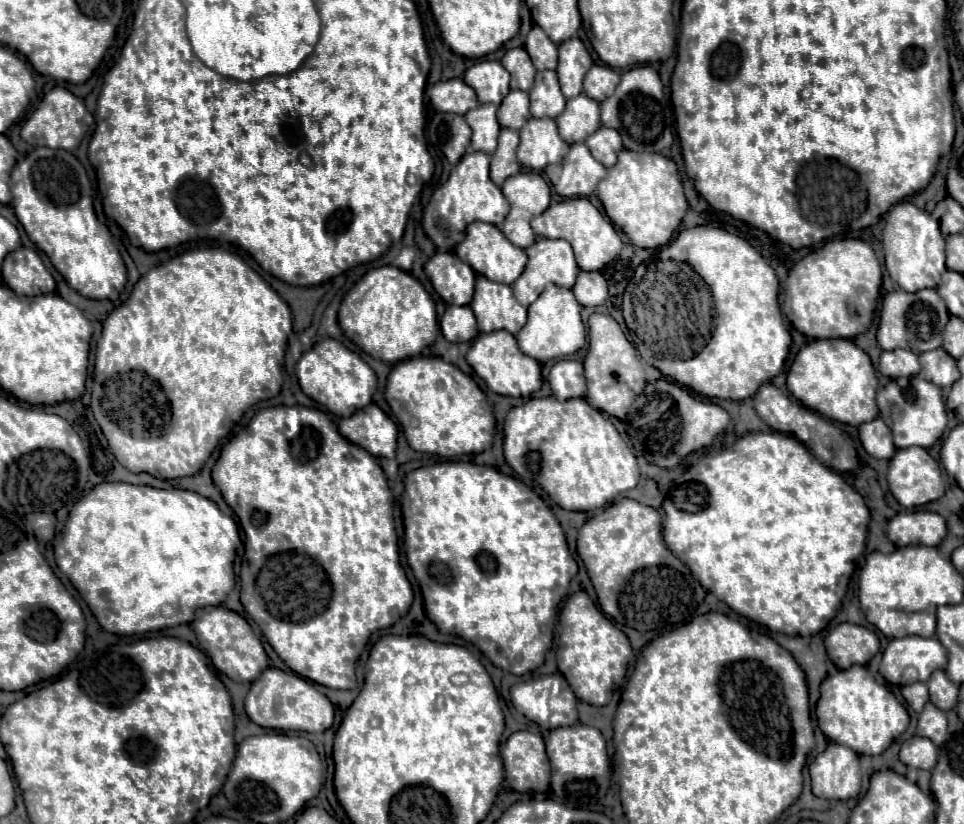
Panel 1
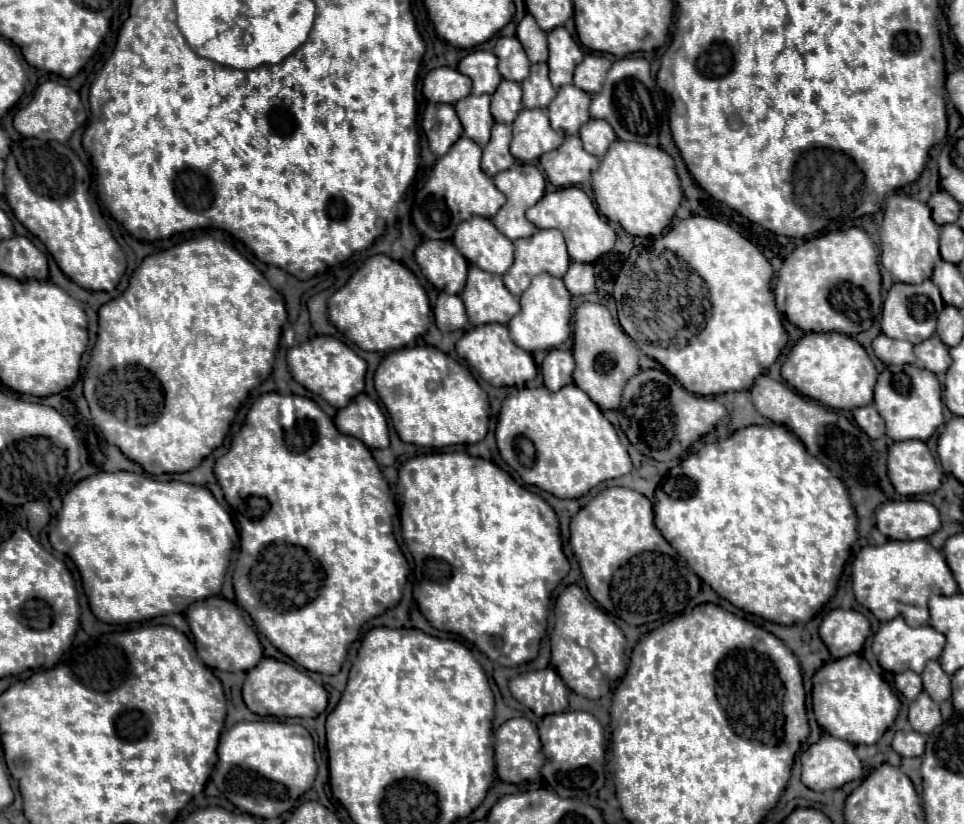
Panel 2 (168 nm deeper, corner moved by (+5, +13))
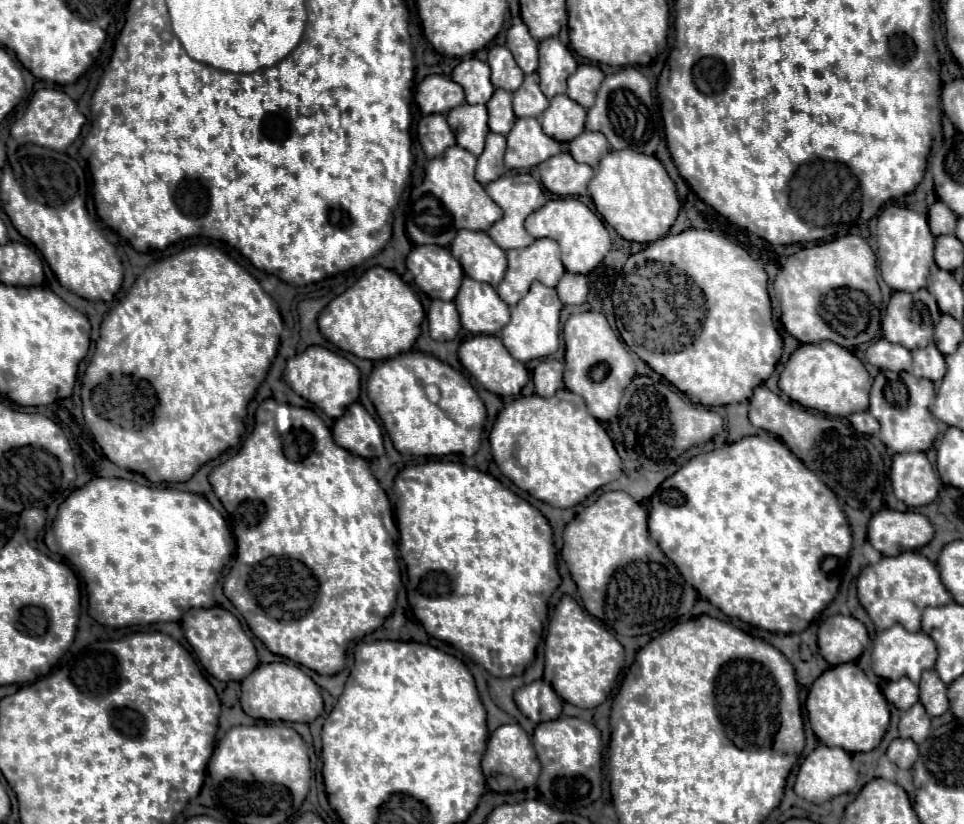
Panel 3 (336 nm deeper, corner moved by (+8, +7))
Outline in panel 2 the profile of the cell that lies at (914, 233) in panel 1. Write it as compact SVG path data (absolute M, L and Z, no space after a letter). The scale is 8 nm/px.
M898 193L886 199L880 247L882 247L882 265L892 273L894 281L922 283L924 279L930 279L934 263L940 257L938 239L940 227L932 221L930 207L926 203L920 203L908 195Z

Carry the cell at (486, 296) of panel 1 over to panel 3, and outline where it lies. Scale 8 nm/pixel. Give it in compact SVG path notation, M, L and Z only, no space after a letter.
M471 277L463 279L453 303L457 305L461 327L475 335L499 335L509 321L509 305L497 295L495 287Z

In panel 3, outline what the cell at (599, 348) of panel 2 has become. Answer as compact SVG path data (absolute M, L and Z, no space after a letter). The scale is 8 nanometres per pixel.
M587 311L575 313L563 325L565 339L565 387L581 395L587 403L589 413L599 421L611 421L617 415L621 395L635 377L635 361L623 347L623 341L609 327L603 313Z

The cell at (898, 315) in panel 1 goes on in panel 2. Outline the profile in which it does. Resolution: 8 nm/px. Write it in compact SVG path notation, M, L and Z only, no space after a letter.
M926 279L920 285L908 285L908 283L894 283L892 289L888 291L882 307L882 321L880 329L886 337L892 339L906 339L910 343L920 343L928 337L934 335L938 315L944 309L944 301L940 297L938 287Z

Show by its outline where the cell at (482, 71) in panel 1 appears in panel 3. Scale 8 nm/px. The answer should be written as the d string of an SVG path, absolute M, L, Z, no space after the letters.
M467 57L453 69L451 79L465 89L467 103L477 105L477 103L487 103L495 91L489 75L491 69L487 63L479 61L477 57Z

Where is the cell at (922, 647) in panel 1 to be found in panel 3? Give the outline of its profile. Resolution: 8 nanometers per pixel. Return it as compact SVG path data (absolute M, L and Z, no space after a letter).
M893 625L891 629L881 631L875 637L873 653L871 653L871 667L873 667L875 675L879 675L883 679L897 681L899 677L909 677L911 681L919 683L921 673L925 669L931 669L935 665L935 661L937 661L937 647L931 641L931 637L927 637L927 633L923 633L923 631L909 633L901 625Z

